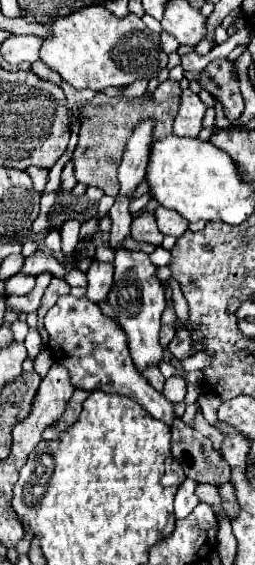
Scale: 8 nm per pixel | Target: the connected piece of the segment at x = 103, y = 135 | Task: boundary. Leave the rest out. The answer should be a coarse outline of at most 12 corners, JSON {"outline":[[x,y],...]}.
{"outline":[[182,88],[152,98],[98,94],[80,114],[78,182],[118,196],[116,170],[138,120],[172,132]]}

